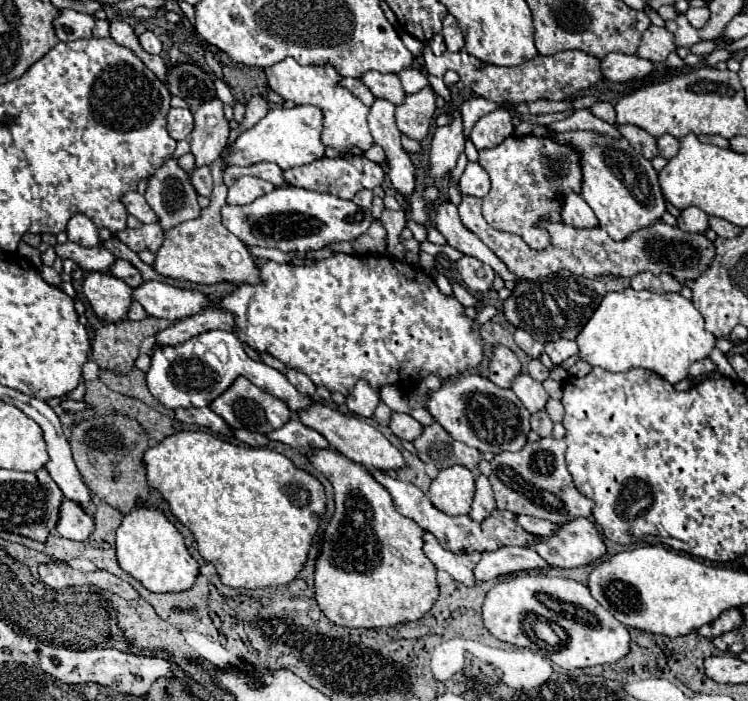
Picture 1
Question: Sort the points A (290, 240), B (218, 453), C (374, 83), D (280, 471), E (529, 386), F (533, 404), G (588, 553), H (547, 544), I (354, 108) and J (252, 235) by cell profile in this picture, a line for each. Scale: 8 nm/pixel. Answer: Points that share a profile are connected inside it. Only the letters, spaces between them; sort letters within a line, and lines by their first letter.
A J
B D
C
E F
G H
I

